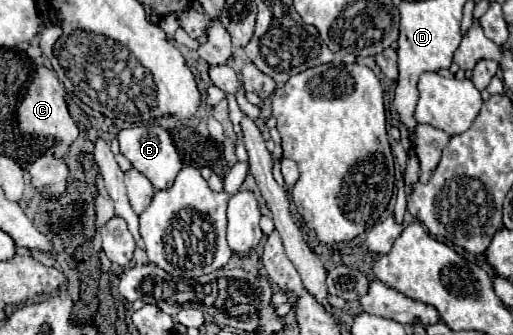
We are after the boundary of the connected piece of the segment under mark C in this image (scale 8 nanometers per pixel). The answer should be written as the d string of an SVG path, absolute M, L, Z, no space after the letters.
M46 67L36 69L36 73L28 85L28 91L20 103L20 109L18 109L16 131L20 135L28 135L28 137L52 137L56 141L54 157L58 157L58 159L64 159L64 155L68 153L72 143L78 139L78 127L66 109L64 89L52 69L46 69Z

